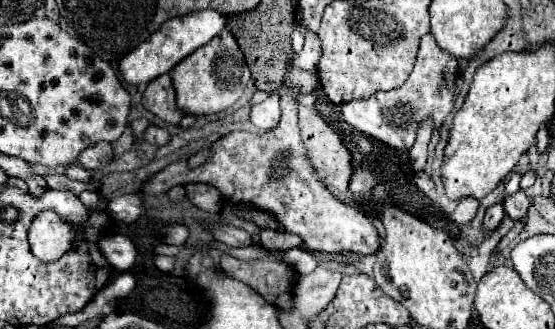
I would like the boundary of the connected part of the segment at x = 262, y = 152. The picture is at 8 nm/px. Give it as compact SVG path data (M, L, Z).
M294 54L289 57L287 66L286 80L287 89L280 96L281 119L277 128L257 136L251 132L229 132L227 136L219 138L217 142L213 142L207 150L211 152L211 156L207 158L205 164L199 164L197 168L189 168L189 158L185 156L173 164L169 164L167 168L163 168L161 172L157 172L155 176L151 176L145 184L143 184L143 194L147 196L157 196L161 192L167 192L173 186L185 186L185 184L195 184L195 182L205 182L205 184L213 184L221 196L233 204L251 204L267 214L271 214L277 222L279 228L291 234L297 234L303 238L305 246L309 250L319 250L319 252L357 252L357 254L375 254L379 248L379 234L375 230L375 226L371 224L371 220L361 214L355 206L337 200L323 184L323 180L317 176L315 166L309 158L309 152L303 146L301 140L301 132L297 126L297 100L295 100L295 92L303 90L303 92L313 92L317 88L317 80L313 76L313 71L297 70L293 67Z

